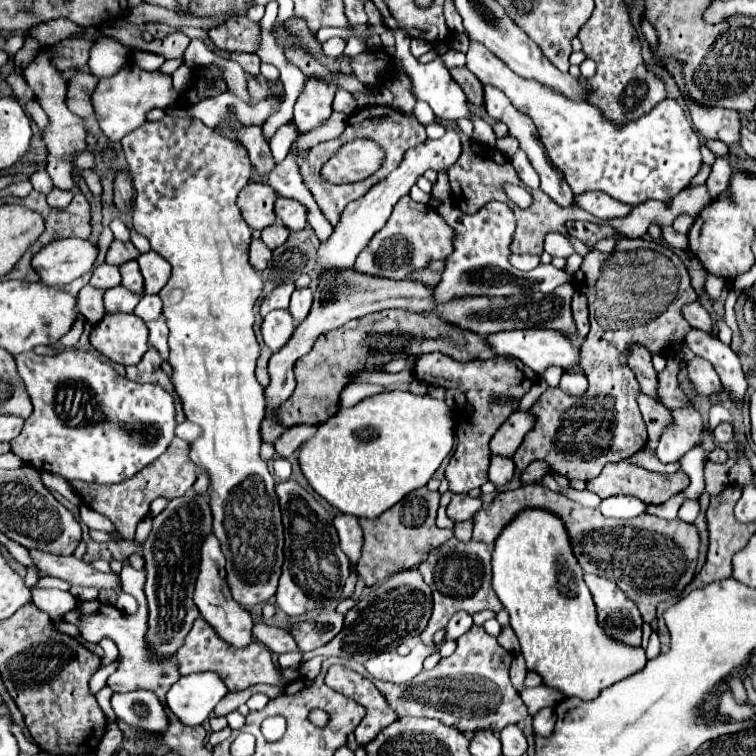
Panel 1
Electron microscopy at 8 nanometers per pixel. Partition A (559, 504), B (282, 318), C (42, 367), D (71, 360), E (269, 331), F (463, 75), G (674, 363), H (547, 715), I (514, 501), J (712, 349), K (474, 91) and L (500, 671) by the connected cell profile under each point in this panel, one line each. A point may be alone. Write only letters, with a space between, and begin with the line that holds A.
A I
B E
C D
F K
G
H
J
L

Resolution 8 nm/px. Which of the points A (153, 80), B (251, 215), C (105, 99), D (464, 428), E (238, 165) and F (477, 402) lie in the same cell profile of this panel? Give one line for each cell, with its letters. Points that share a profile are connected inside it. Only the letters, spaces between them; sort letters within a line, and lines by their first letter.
A C
B
D F
E

